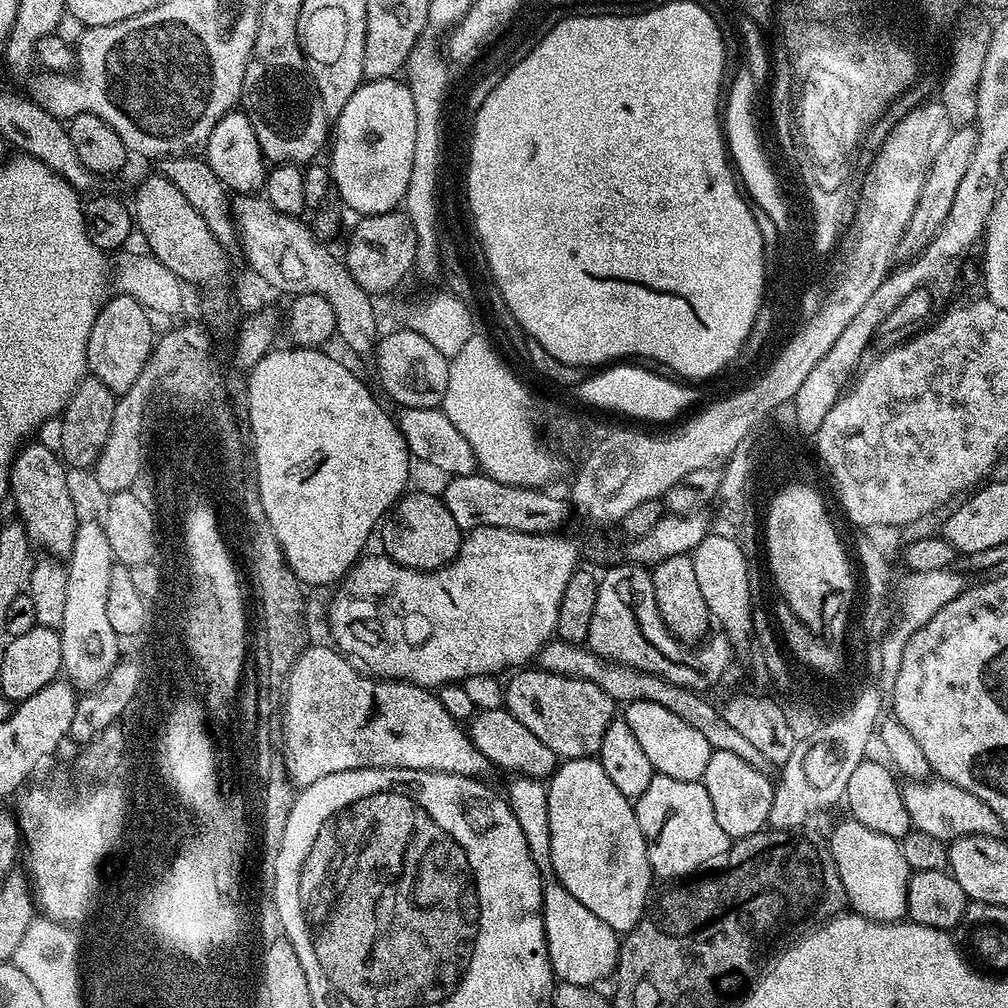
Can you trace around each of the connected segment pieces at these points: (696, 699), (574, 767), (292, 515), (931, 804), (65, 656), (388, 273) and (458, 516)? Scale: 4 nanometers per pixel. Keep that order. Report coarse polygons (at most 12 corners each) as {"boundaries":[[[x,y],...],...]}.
{"boundaries":[[[559,638],[544,672],[594,682],[617,702],[658,702],[714,750],[765,771],[768,759],[699,692],[606,662]],[[596,758],[546,787],[554,880],[616,933],[654,888],[633,801]],[[273,347],[246,395],[301,585],[405,495],[400,425],[342,361]],[[939,778],[903,785],[913,829],[1003,837],[982,798]],[[77,523],[58,631],[63,675],[98,687],[122,656],[106,618],[103,523]],[[403,210],[360,216],[343,253],[369,294],[416,268]],[[453,476],[443,502],[465,533],[563,529],[569,501],[548,490]]]}

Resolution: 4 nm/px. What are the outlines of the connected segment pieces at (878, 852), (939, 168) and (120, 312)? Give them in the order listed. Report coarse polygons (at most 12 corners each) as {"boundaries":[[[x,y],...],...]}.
{"boundaries":[[[845,818],[830,847],[855,915],[907,917],[899,840]],[[975,127],[952,131],[918,194],[897,255],[936,237],[977,146]],[[105,299],[86,342],[88,372],[122,394],[152,357],[148,309]]]}

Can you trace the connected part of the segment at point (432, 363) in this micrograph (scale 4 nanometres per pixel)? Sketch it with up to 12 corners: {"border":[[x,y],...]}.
{"border":[[400,326],[374,349],[384,392],[406,408],[435,408],[449,357]]}

